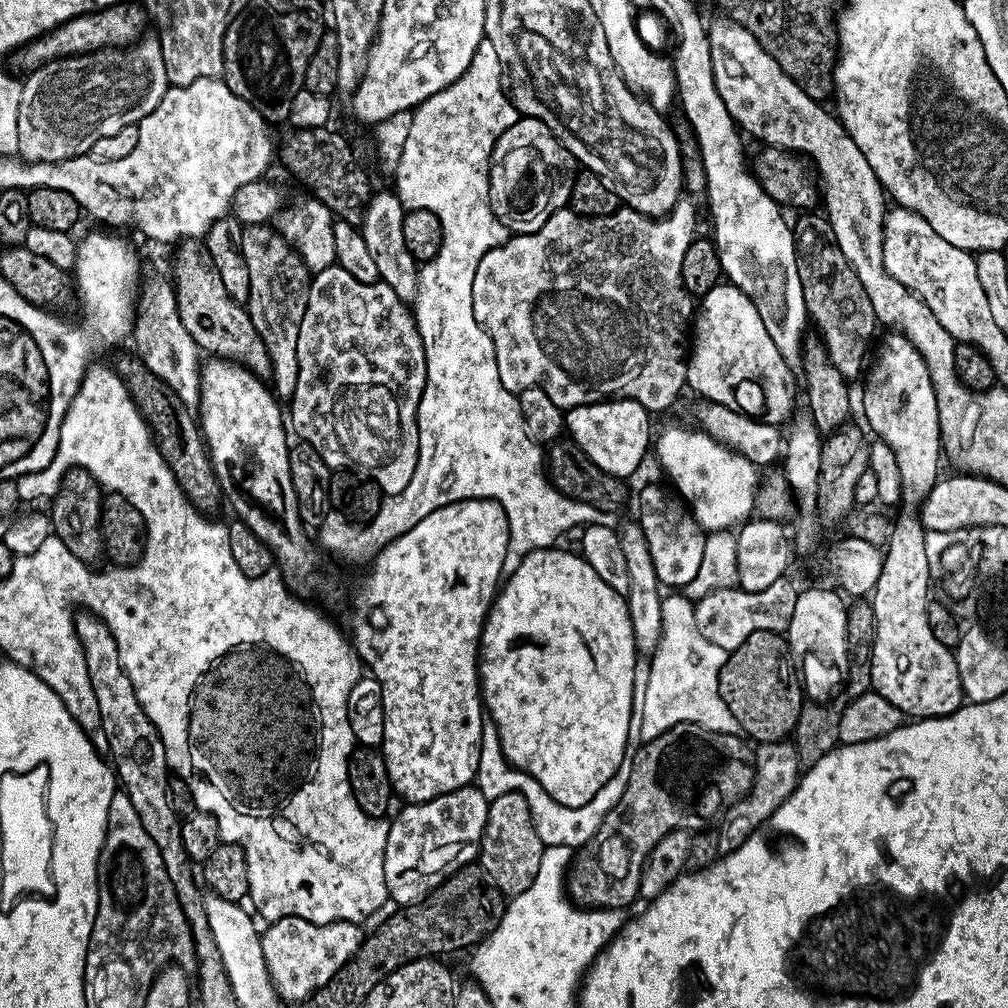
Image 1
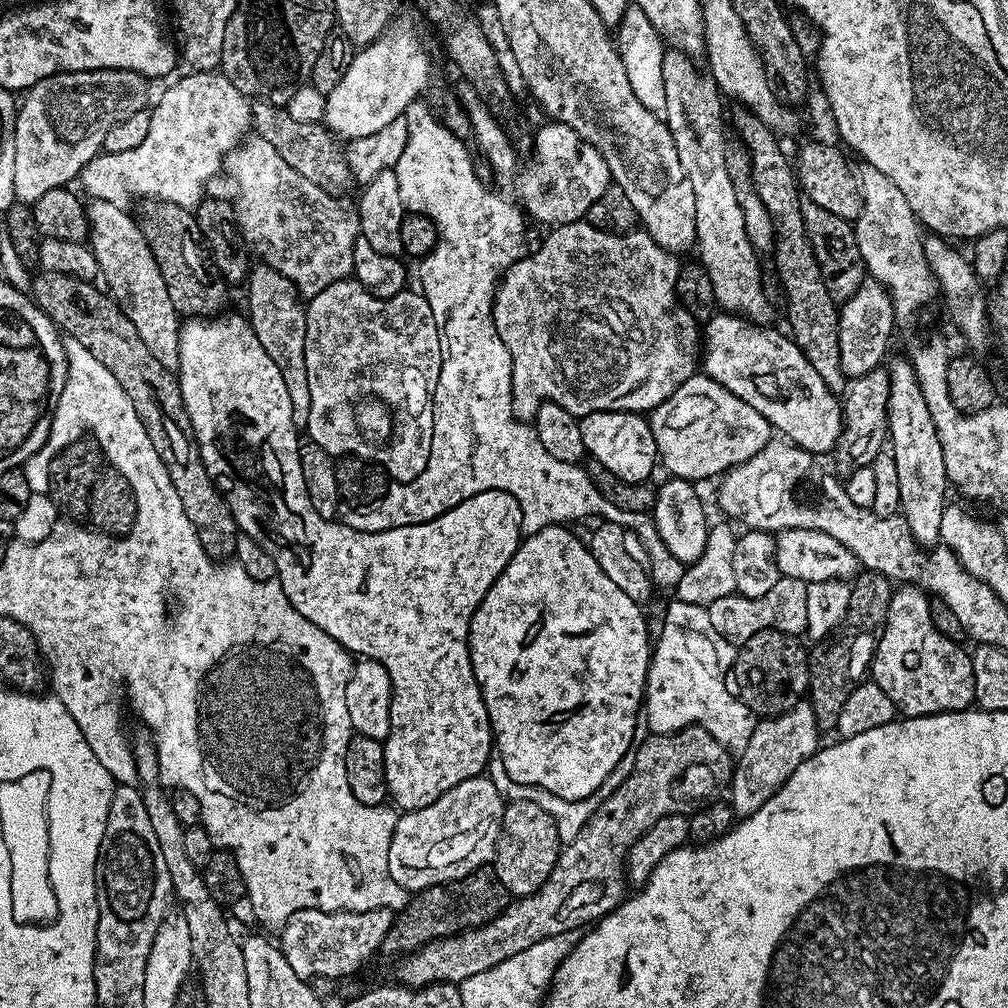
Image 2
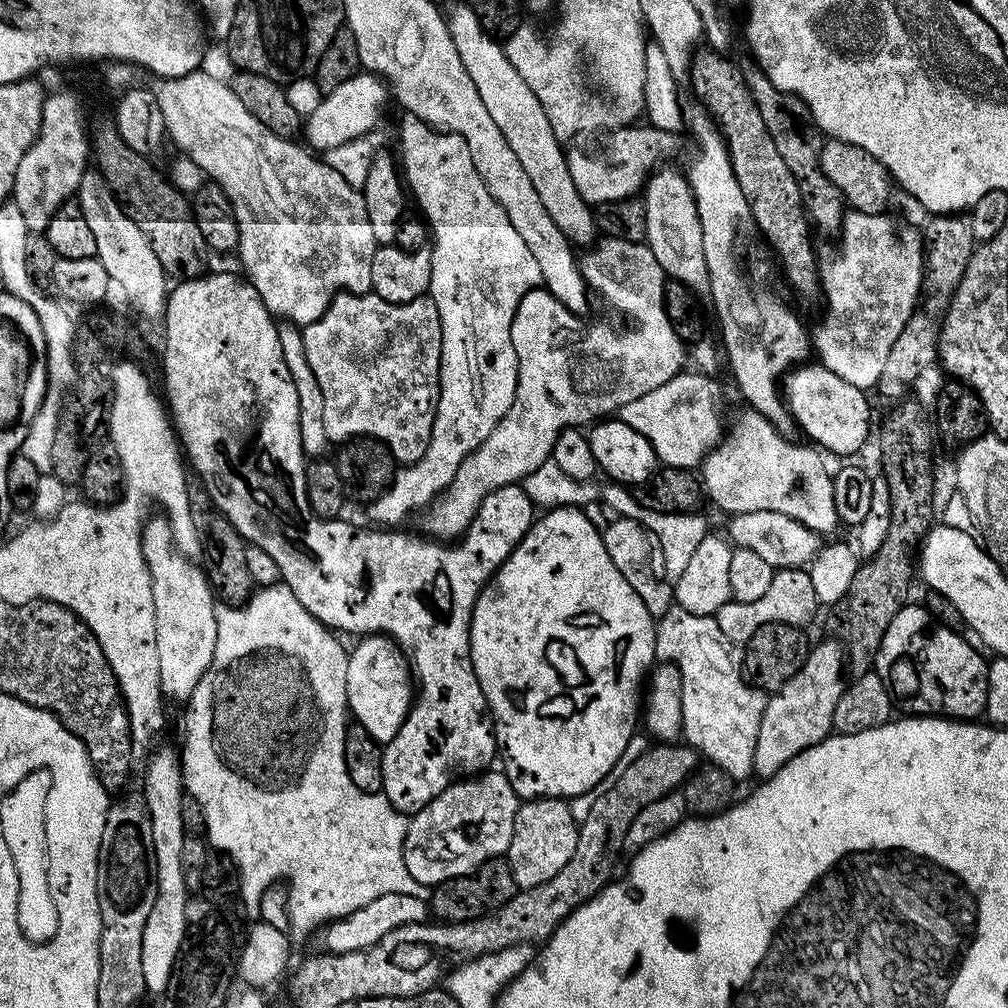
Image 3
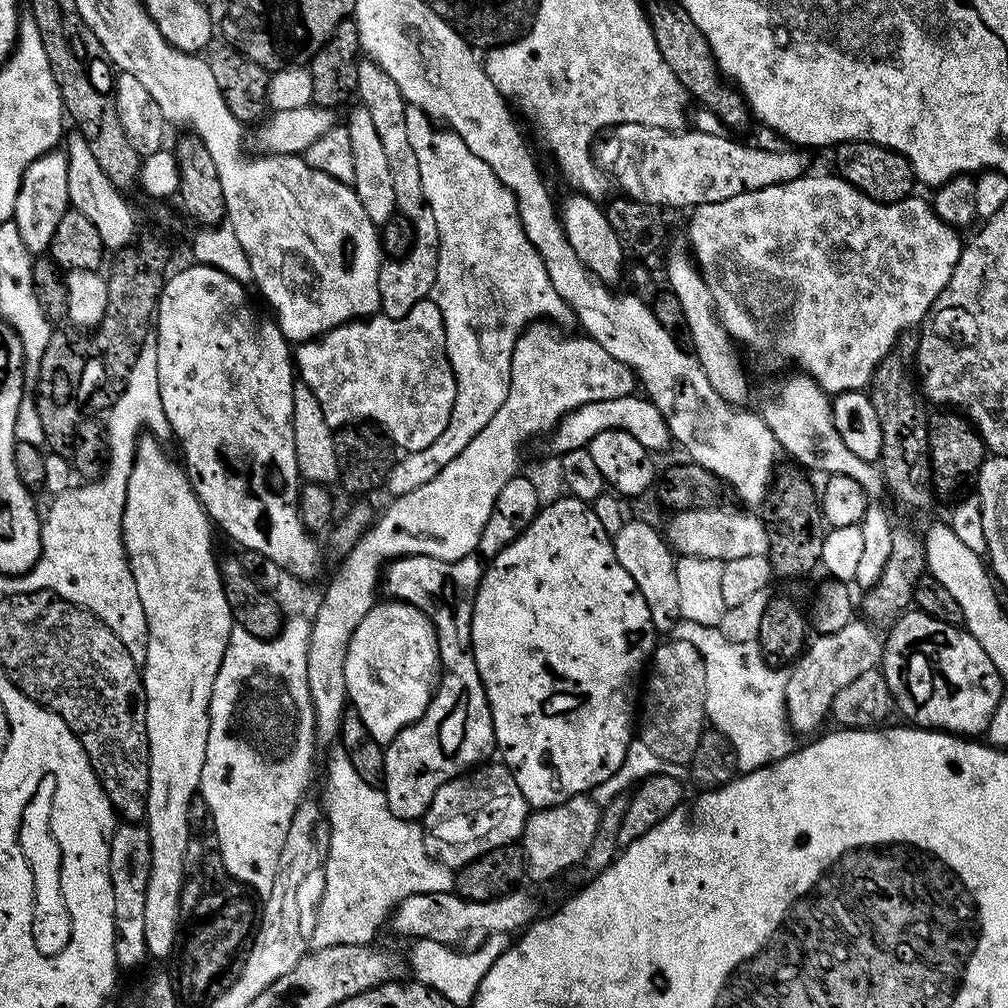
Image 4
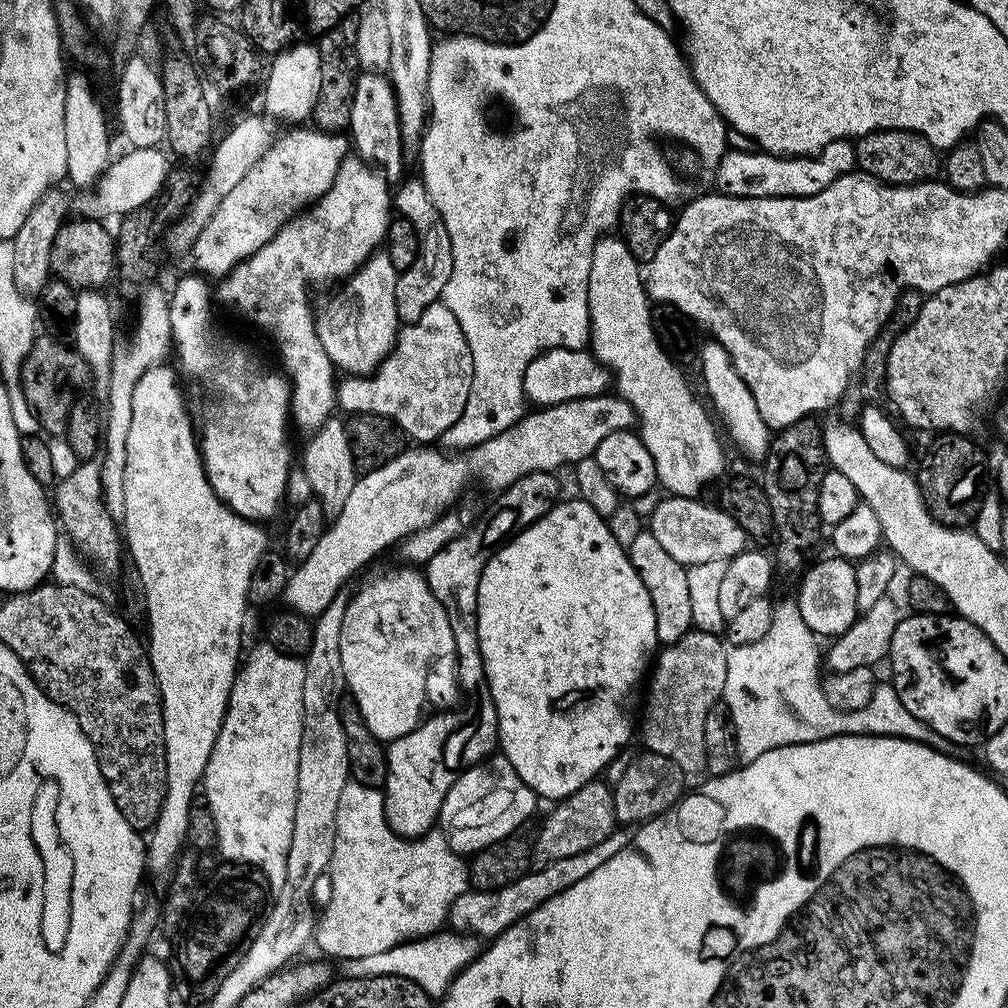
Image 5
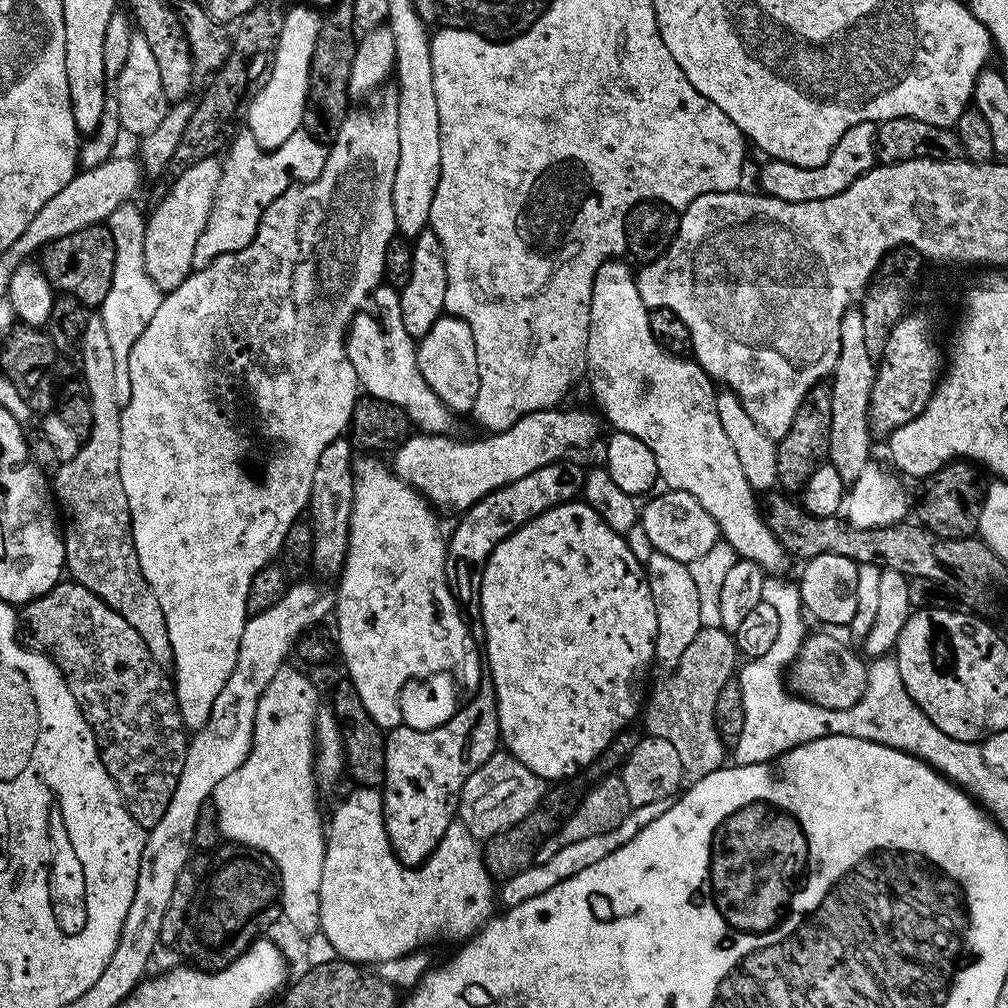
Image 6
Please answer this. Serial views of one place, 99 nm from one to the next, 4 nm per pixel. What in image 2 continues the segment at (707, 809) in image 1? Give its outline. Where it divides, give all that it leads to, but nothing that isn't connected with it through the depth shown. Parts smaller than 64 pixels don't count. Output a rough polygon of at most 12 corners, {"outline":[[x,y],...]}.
{"outline":[[695,726],[649,735],[540,891],[415,948],[399,983],[459,986],[626,898],[630,846],[731,781]]}

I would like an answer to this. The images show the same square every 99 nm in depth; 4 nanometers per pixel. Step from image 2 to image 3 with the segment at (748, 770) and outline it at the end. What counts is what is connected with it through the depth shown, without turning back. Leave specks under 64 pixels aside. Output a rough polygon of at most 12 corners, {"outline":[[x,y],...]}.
{"outline":[[839,640],[813,643],[767,697],[752,771],[773,776],[833,731]]}

